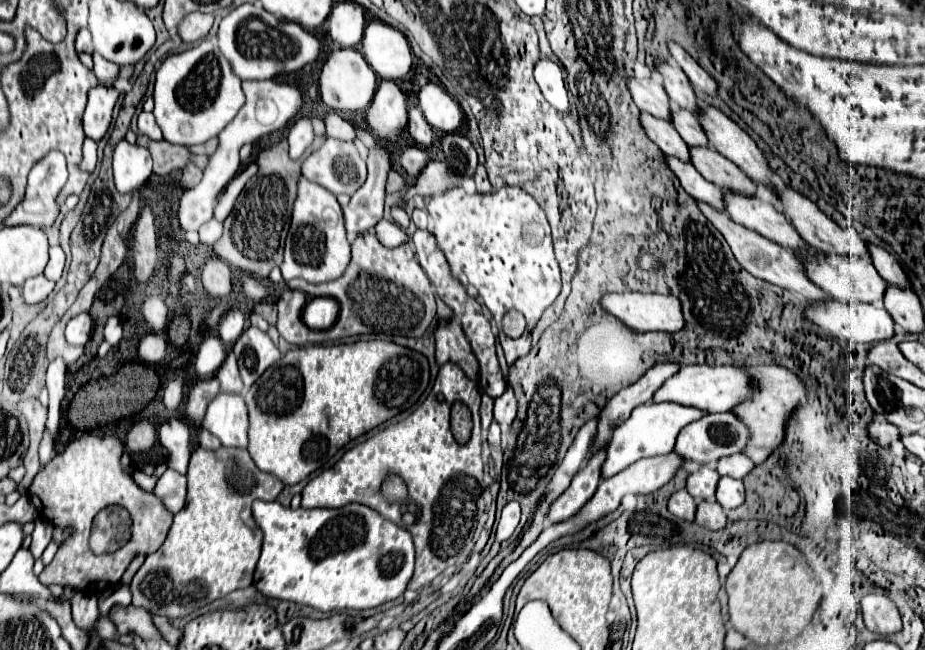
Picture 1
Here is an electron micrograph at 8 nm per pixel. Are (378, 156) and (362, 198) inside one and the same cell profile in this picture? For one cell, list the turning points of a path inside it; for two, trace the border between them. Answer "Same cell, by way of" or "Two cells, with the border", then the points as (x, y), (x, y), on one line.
Same cell, by way of (378, 185), (370, 197)

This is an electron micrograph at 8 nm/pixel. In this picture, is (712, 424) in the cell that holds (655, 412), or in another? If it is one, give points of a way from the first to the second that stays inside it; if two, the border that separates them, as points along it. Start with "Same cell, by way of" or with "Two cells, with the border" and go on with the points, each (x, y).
Two cells, with the border (674, 452), (679, 431), (689, 423), (702, 419), (706, 414)

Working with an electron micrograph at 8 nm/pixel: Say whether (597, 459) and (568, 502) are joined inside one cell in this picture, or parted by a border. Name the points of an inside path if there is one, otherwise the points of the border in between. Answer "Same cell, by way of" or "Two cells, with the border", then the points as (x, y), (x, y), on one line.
Same cell, by way of (576, 489)

